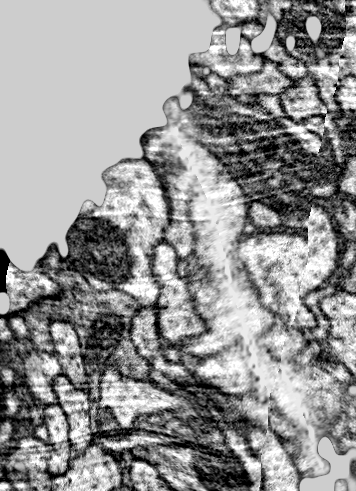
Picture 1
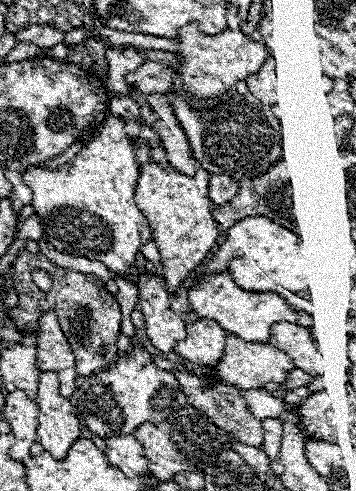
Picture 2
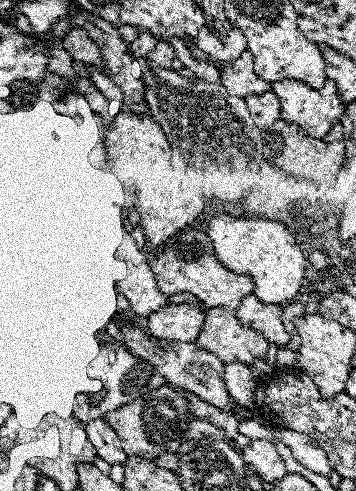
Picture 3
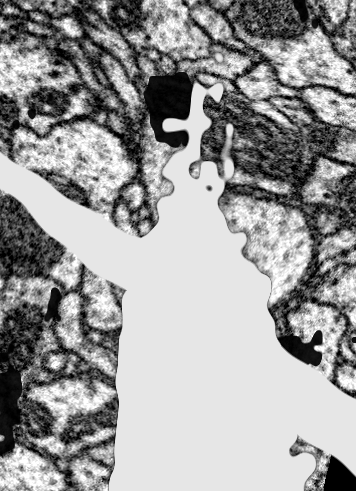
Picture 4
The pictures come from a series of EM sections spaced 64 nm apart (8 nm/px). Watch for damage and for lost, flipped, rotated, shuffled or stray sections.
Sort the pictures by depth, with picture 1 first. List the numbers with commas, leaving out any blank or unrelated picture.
1, 4, 3, 2

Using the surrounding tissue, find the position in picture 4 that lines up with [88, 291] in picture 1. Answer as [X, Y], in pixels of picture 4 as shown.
[7, 285]

